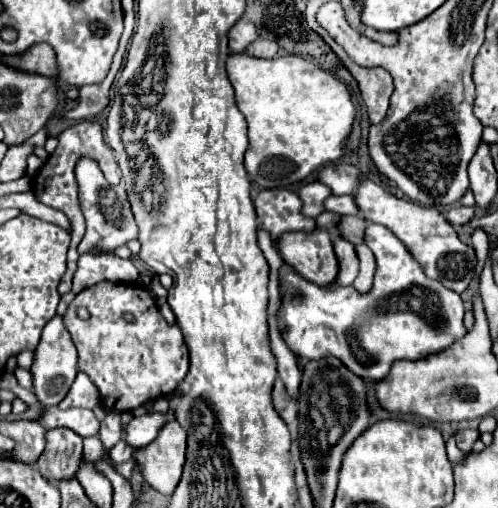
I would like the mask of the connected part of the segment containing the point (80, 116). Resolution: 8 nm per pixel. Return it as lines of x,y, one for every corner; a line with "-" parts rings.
121,46
115,60
113,60
113,66
109,70
109,76
101,82
101,84
91,84
91,86
85,86
81,88
81,96
79,96
79,102
75,108
71,108
63,120
65,122
81,122
81,120
91,120
95,118
99,112
103,112
109,104
109,90
111,90
111,84
113,84
113,78
115,74
119,72
121,68
121,62
123,62
123,54
125,54
125,48

